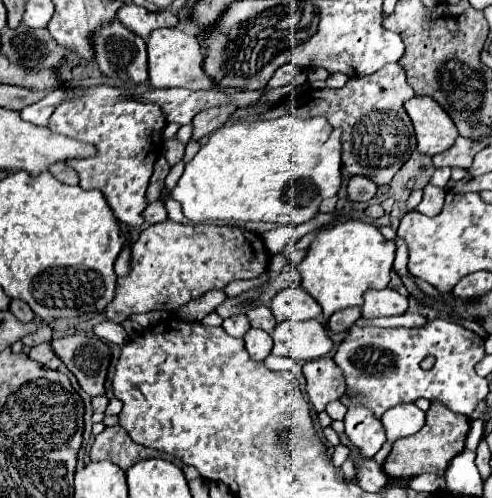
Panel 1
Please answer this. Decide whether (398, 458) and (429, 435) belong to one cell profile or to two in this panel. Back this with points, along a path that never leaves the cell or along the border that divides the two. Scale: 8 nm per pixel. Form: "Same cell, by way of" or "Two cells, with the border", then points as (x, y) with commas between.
Same cell, by way of (411, 444)

